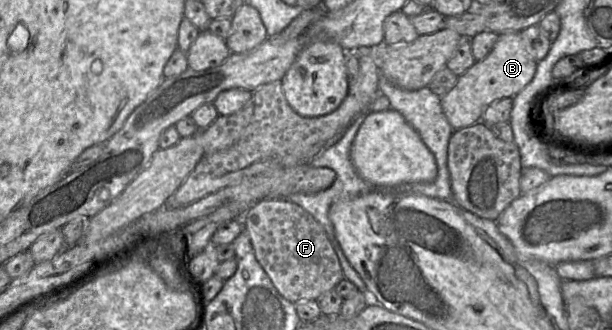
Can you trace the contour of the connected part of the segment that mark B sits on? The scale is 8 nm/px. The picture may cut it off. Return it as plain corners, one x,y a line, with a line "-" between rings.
520,32
499,34
491,52
458,77
456,85
441,98
442,110
453,130
481,121
484,110
493,101
514,97
533,79
537,61
528,53

